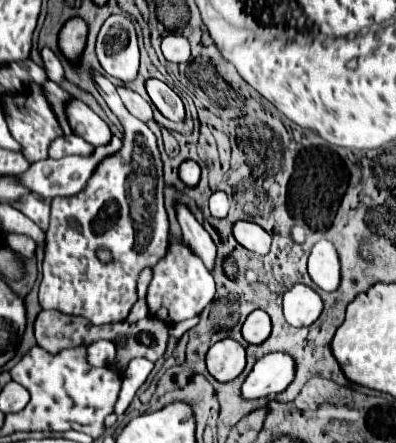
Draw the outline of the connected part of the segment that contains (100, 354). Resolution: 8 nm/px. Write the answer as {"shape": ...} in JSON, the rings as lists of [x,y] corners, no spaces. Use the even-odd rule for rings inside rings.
{"shape":[[[99,340],[99,342],[93,342],[91,346],[89,346],[89,362],[93,364],[93,366],[107,366],[109,362],[113,362],[115,360],[115,346],[111,344],[111,342],[107,342],[107,340]]]}

